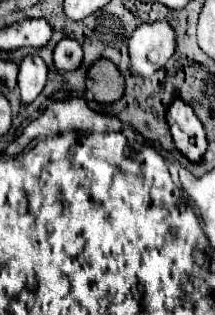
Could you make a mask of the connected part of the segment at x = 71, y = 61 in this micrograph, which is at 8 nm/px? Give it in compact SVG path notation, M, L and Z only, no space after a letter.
M64 38L54 48L54 64L58 70L76 70L82 64L82 46L76 40Z

